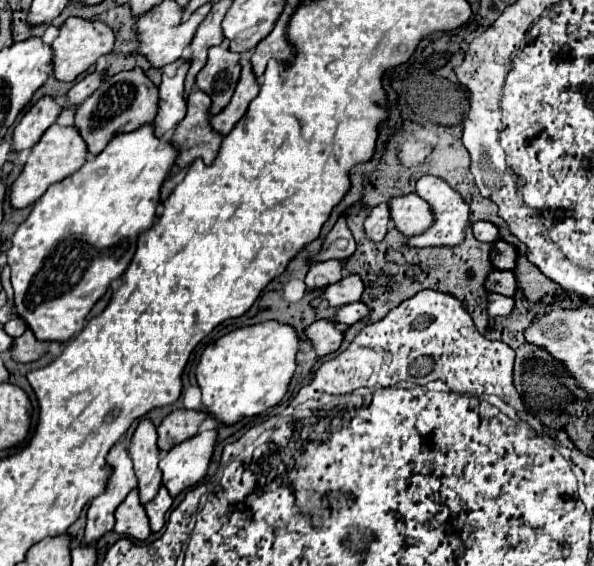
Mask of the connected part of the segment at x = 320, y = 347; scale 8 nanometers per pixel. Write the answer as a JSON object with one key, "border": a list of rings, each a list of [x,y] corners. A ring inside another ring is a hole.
{"border":[[[316,320],[304,330],[304,334],[312,342],[312,350],[316,352],[316,358],[336,352],[342,342],[342,330],[338,330],[336,324],[330,320]]]}

